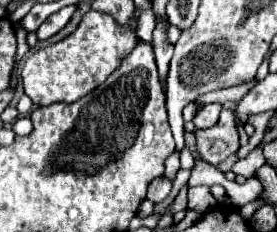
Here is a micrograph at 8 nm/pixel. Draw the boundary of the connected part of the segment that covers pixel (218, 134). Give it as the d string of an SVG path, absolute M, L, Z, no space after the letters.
M222 109L220 119L210 129L196 129L196 151L210 165L220 165L226 157L240 149L238 127L234 125L234 115Z

